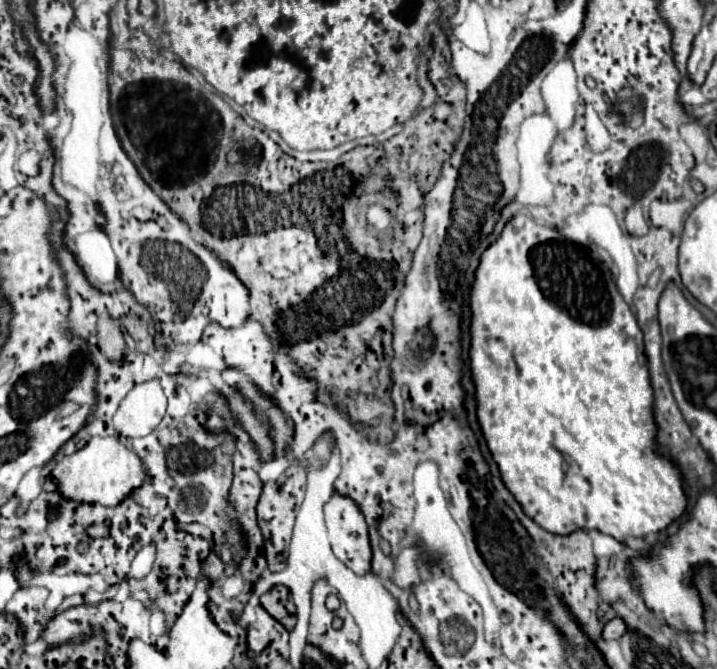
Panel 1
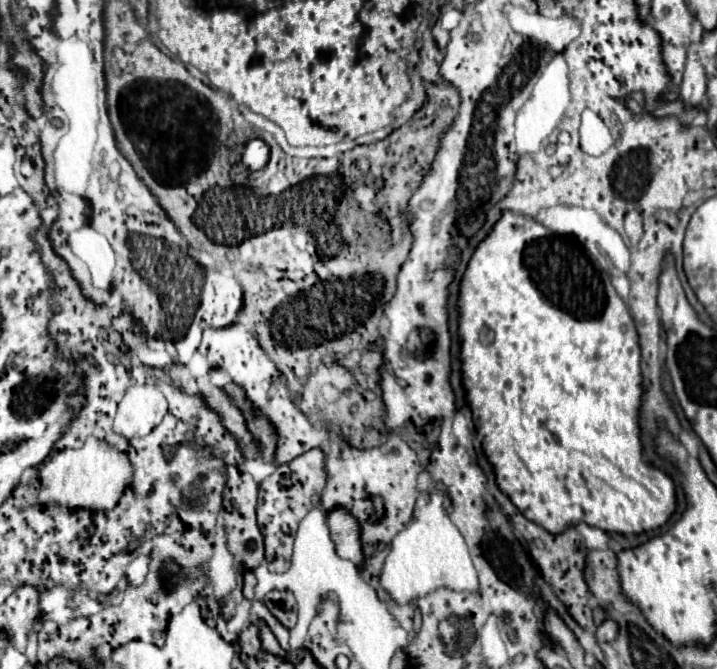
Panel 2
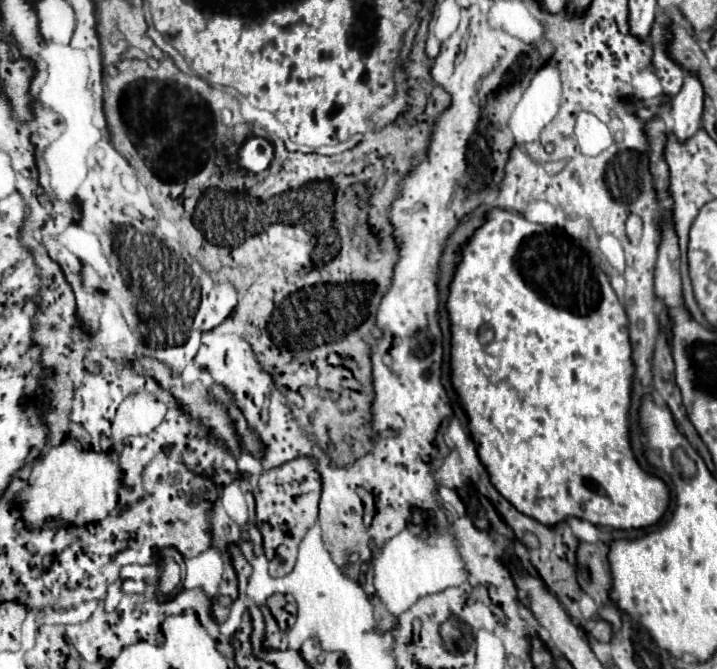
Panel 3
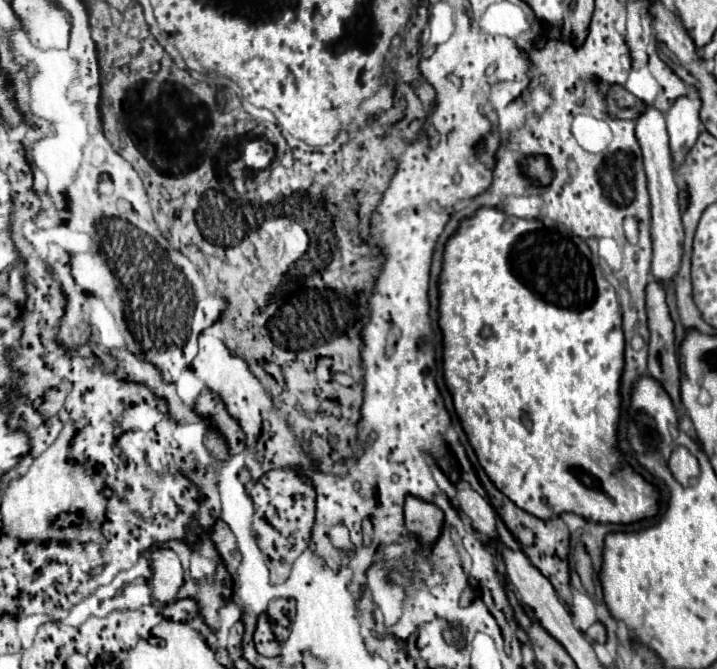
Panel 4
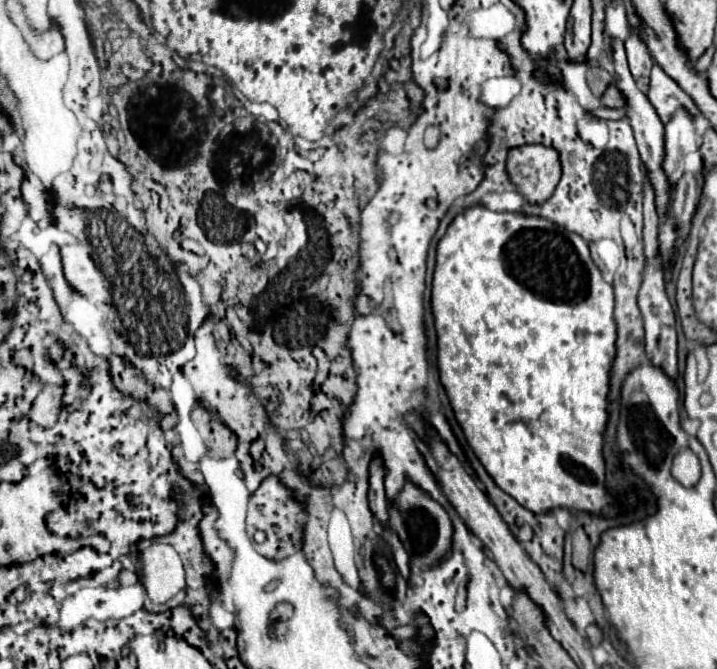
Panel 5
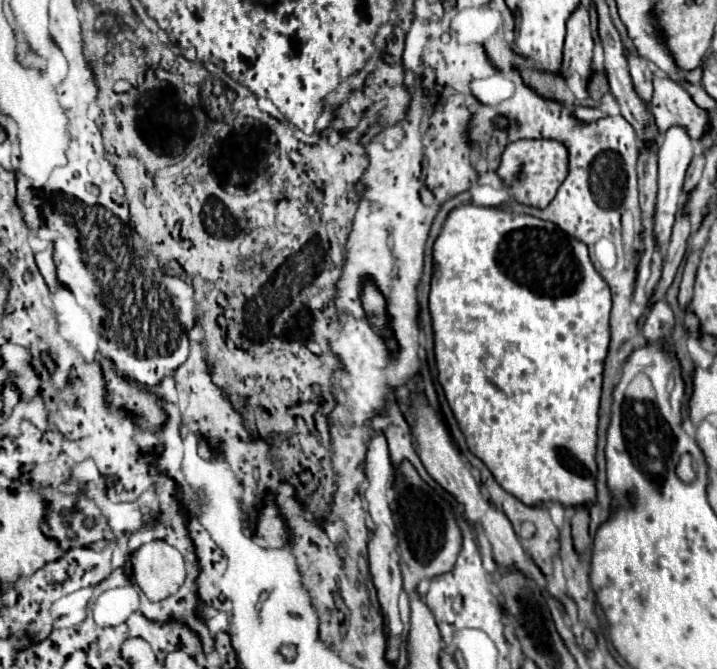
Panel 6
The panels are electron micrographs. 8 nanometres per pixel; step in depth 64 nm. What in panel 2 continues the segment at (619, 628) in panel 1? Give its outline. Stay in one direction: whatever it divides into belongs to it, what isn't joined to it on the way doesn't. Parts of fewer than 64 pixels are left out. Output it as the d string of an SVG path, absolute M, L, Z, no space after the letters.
M604 620L596 630L598 642L612 642L616 634L618 634L618 624L614 620Z

